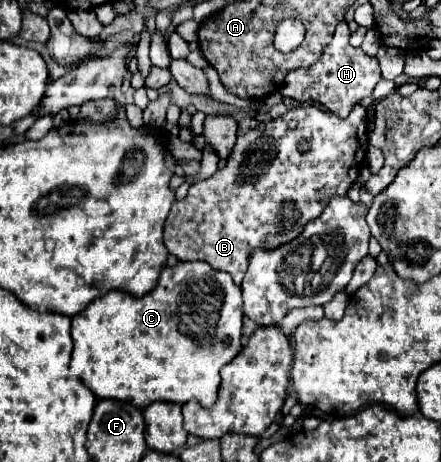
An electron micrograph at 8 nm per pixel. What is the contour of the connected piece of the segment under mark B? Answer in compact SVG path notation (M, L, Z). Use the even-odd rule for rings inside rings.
M312 103L292 107L268 123L256 117L244 117L238 123L238 141L226 167L204 181L192 183L188 195L172 205L164 225L166 249L180 261L206 261L214 269L230 273L234 283L242 285L248 257L254 249L276 249L290 243L304 231L308 221L322 213L332 195L346 195L366 159L366 137L366 109L360 103L354 105L346 119L330 115ZM302 143L308 143L308 151L300 149Z

